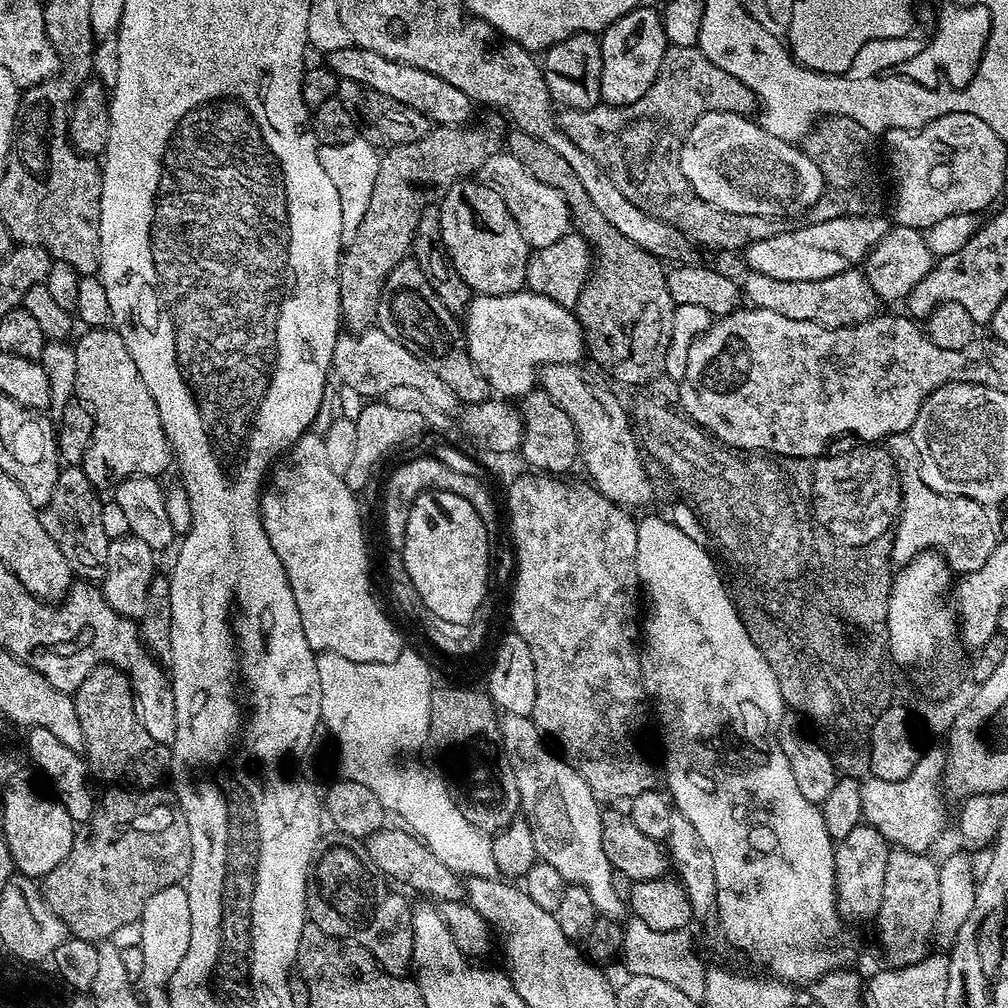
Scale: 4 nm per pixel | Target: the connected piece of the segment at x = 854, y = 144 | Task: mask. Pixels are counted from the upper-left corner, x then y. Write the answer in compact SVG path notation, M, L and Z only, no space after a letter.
M824 116L815 121L814 127L803 137L804 153L818 166L824 179L824 194L810 209L811 219L815 222L826 222L839 216L879 216L884 208L884 184L880 181L880 164L876 161L878 152L877 137L866 126L858 126L854 118L845 116Z

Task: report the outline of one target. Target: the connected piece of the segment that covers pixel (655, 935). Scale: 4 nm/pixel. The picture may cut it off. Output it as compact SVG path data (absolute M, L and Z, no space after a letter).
M631 920L629 929L622 936L622 958L626 960L625 971L627 973L651 975L653 978L660 978L662 982L668 982L682 991L693 1001L700 994L700 979L702 978L701 966L698 963L698 950L694 948L692 940L693 933L686 928L679 928L674 931L651 930L640 921Z

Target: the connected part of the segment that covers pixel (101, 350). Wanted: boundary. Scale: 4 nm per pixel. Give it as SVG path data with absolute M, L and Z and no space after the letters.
M112 326L92 328L80 341L78 340L74 344L77 354L76 392L79 399L91 408L92 417L96 420L92 441L86 450L86 458L82 465L92 487L103 490L108 483L111 485L129 476L159 477L160 472L167 470L168 459L171 461L174 453L164 432L158 406L146 382L142 382L142 374L138 374L138 366L134 366L134 358L130 358L130 350L126 350L126 342Z

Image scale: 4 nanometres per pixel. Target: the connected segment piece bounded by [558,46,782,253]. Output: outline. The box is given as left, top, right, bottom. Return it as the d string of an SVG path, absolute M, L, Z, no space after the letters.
M671 46L666 50L662 58L662 66L658 70L658 78L638 98L638 102L624 104L620 108L611 106L597 106L578 110L566 108L559 113L558 119L562 134L578 146L578 150L590 154L594 162L622 190L622 195L638 210L658 218L662 222L672 224L688 237L689 241L706 244L710 248L721 248L724 252L736 252L748 248L754 242L762 242L782 230L779 219L770 216L743 216L742 214L730 214L716 208L710 202L706 202L690 186L690 182L682 174L680 169L680 149L684 147L684 140L688 137L688 131L694 126L698 118L705 116L707 112L739 112L752 114L757 111L758 101L756 95L751 92L738 78L732 74L726 74L726 70L720 65L710 62L706 54L696 46Z

